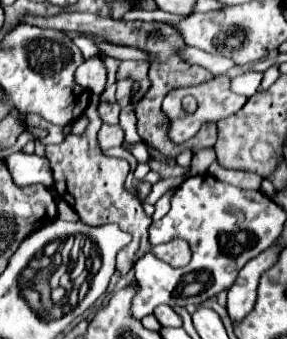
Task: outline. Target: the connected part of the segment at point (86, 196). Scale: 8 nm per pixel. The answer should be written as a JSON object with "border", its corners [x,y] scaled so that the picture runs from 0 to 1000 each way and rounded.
{"border":[[[324,274],[310,322],[296,327],[296,339],[310,345],[310,381],[282,404],[240,398],[206,428],[164,428],[157,463],[171,469],[178,499],[185,499],[192,563],[275,628],[282,652],[296,652],[303,664],[408,658],[429,681],[463,693],[456,717],[436,723],[408,746],[408,794],[422,799],[422,811],[436,811],[470,782],[470,770],[491,758],[491,746],[505,746],[505,735],[519,735],[512,670],[526,664],[526,646],[505,634],[484,581],[436,558],[436,522],[449,510],[449,481],[436,469],[401,469],[401,463],[359,457],[359,445],[345,434],[338,392],[345,392],[359,357],[345,351],[338,304],[345,304],[345,286]]]}

